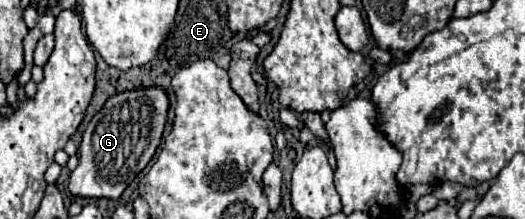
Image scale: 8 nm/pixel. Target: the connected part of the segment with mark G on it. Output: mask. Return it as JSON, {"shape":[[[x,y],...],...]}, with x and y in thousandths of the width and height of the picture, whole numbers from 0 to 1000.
{"shape":[[[265,397],[208,443],[158,598],[150,753],[131,808],[131,872],[154,900],[227,909],[295,708],[318,571],[318,516],[322,434],[310,397]]]}

